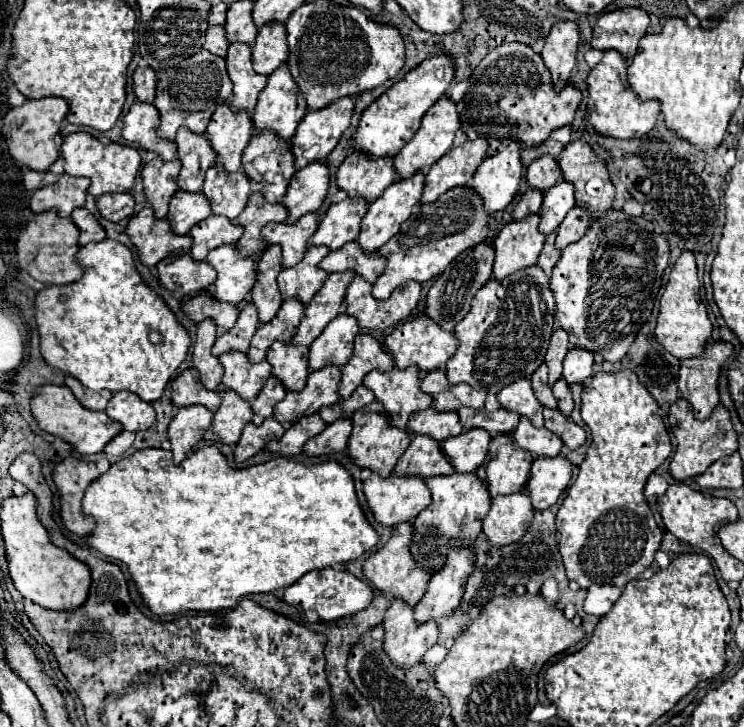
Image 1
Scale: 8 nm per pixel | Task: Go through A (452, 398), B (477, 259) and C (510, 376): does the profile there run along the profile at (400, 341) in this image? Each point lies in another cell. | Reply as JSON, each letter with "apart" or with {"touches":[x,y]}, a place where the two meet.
{"A":{"touches":[433,368]},"B":{"touches":[437,322]},"C":{"touches":[455,349]}}

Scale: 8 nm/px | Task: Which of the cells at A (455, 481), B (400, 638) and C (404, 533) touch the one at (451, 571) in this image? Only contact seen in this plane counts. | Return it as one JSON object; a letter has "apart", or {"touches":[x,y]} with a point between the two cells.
{"A":{"touches":[446,552]},"B":{"touches":[417,619]},"C":{"touches":[425,589]}}

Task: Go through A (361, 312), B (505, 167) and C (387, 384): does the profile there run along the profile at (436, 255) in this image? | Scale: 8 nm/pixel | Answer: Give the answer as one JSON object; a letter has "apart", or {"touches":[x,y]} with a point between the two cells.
{"A":{"touches":[393,290]},"B":{"touches":[481,198]},"C":"apart"}

